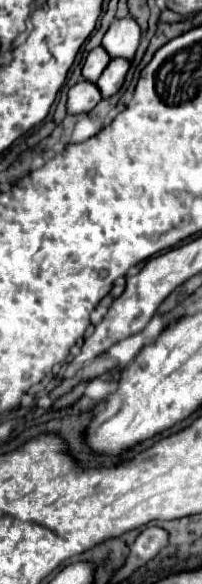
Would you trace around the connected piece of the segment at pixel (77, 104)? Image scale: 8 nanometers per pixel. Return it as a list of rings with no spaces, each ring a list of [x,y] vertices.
[[[82,80],[76,86],[72,86],[68,92],[68,112],[70,114],[90,112],[100,100],[102,100],[102,94],[98,86],[94,82]]]

